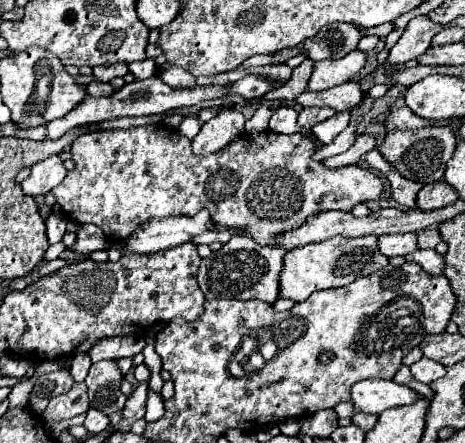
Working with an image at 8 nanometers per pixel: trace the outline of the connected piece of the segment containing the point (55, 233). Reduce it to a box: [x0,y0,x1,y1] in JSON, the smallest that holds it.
[46,214,66,244]

